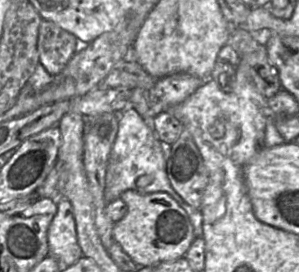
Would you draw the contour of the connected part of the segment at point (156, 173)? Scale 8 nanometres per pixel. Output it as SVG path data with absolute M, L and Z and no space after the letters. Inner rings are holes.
M128 107L120 114L119 128L111 151L105 177L104 196L108 203L120 197L127 190L137 190L140 193L154 192L168 193L186 212L193 226L194 236L202 237L203 218L199 210L186 203L173 189L166 174L164 145L159 141L151 125L132 107ZM151 177L151 182L144 188L137 186L138 178Z

